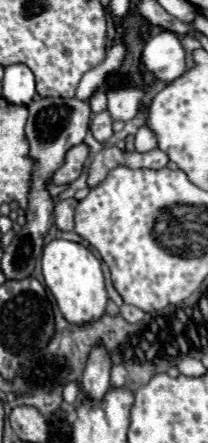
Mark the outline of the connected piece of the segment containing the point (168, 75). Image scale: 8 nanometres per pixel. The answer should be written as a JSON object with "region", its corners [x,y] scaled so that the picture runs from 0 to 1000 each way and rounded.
{"region":[[[779,70],[731,84],[683,115],[683,142],[731,160],[769,183],[827,187],[894,160],[894,111],[865,97],[865,84],[827,70]]]}

